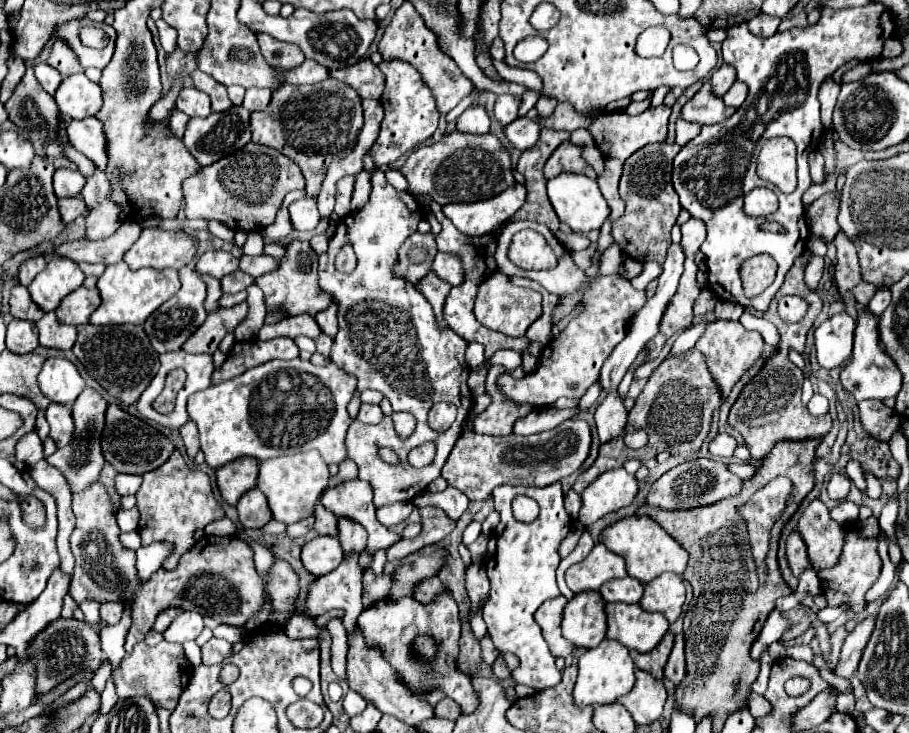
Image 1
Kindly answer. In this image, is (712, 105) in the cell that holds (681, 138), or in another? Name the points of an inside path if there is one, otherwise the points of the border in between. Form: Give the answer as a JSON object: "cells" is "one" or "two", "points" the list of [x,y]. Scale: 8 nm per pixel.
{"cells":"two","points":[[681,115],[690,122],[699,122],[703,125]]}

